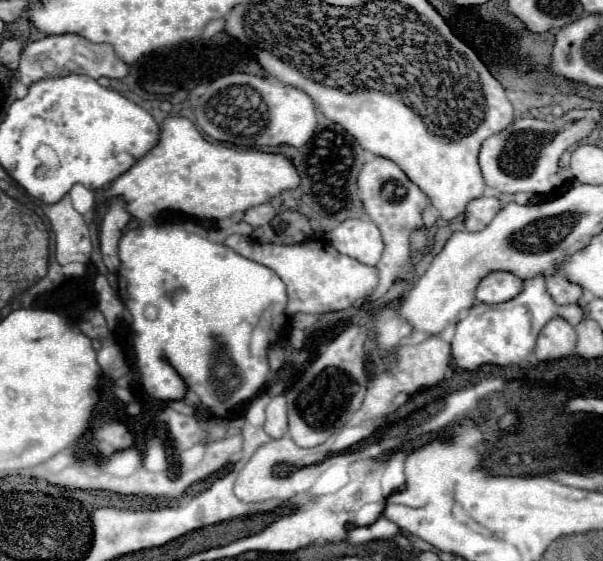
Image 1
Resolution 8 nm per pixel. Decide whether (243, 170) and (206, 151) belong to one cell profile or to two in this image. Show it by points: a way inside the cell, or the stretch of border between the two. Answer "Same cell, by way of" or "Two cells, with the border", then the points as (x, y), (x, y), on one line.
Same cell, by way of (238, 160)

